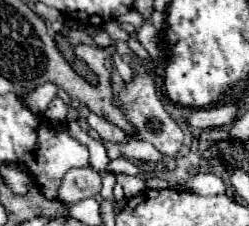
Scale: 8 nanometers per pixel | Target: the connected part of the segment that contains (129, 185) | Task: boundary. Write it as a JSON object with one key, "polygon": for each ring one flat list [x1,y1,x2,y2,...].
{"polygon":[[117,174,117,184,123,186,125,190,125,198,131,198,139,192,143,192,147,186,145,186,145,180,143,178,137,178,137,176,127,176,127,174]]}

